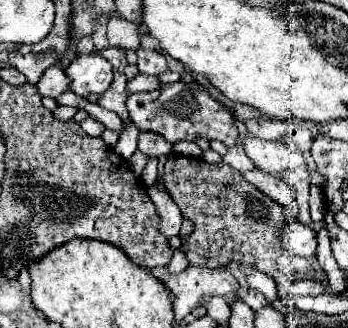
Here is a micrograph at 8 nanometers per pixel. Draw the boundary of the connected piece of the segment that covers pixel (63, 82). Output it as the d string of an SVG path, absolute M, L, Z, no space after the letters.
M54 65L44 71L42 79L38 81L38 91L42 97L60 97L62 93L68 91L68 75L60 65Z

